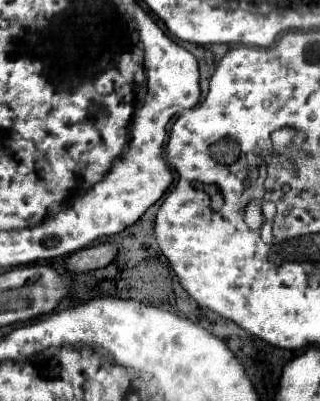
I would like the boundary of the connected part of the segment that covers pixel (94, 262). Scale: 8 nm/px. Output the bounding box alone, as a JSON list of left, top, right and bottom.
[67,243,119,271]

